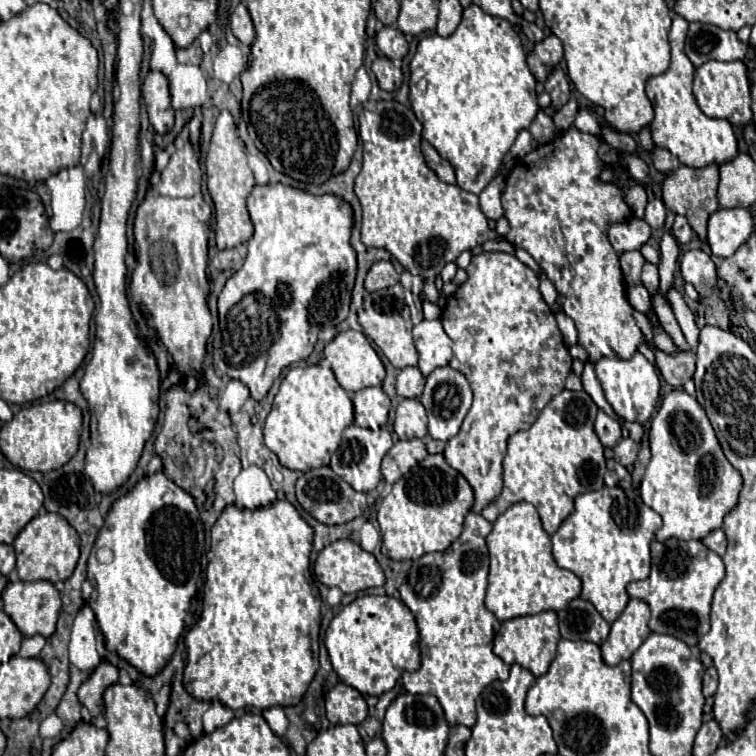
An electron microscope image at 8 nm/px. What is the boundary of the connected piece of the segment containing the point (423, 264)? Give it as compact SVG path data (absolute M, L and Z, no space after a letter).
M378 102L376 110L364 110L358 120L364 162L356 176L354 194L362 204L362 242L388 250L408 272L422 276L426 286L434 286L436 276L448 262L492 236L478 196L440 182L426 166L420 152L422 124L410 104Z

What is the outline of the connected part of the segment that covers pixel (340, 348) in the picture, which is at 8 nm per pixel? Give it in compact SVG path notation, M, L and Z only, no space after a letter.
M356 330L340 332L332 342L328 342L324 346L324 358L330 362L338 384L348 392L366 386L380 386L386 376L376 350L370 346L366 336Z

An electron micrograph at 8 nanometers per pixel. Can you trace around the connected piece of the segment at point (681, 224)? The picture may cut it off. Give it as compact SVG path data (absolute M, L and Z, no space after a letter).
M676 216L674 220L674 226L672 226L672 236L680 242L680 244L688 244L690 238L692 238L692 228L688 224L688 220L684 216Z

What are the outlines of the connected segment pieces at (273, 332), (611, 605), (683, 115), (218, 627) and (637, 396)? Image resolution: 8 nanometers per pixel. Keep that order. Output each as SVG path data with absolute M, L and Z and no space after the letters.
M266 184L266 186L254 186L252 194L248 196L248 212L254 224L254 236L248 240L248 256L244 260L244 266L234 272L228 280L224 290L218 296L218 316L220 316L220 330L222 330L222 348L220 350L212 350L212 360L216 370L220 370L224 376L240 380L242 384L248 386L250 396L254 400L262 400L270 386L274 384L274 380L280 376L280 372L290 366L292 362L298 362L302 358L308 358L316 346L318 340L318 332L322 330L322 326L330 326L330 324L338 324L342 320L346 320L348 316L348 306L350 306L350 294L352 294L352 286L354 286L354 278L356 278L356 252L350 246L350 234L352 234L352 208L338 196L334 194L326 194L326 196L312 196L308 192L302 192L298 188L290 188L284 184Z
M602 488L596 492L580 494L574 502L574 514L570 514L558 532L552 536L552 556L560 568L574 572L582 580L582 600L594 604L594 608L602 614L606 622L614 622L622 610L626 608L630 596L626 586L634 580L644 580L650 574L650 542L654 540L656 530L660 528L660 516L644 506L640 494L636 490L622 490L622 488Z
M674 16L672 28L670 28L670 46L672 46L672 62L670 68L660 74L652 76L646 82L646 94L654 106L654 120L650 124L652 140L658 148L670 150L674 156L678 156L680 164L690 168L704 168L710 164L722 166L732 162L738 156L738 138L734 134L734 126L728 120L718 120L706 116L692 94L692 78L694 78L694 66L684 54L684 38L686 38L688 22L680 16Z
M278 500L268 508L258 510L238 510L236 506L224 508L222 516L216 520L212 528L212 548L210 548L210 562L206 568L206 584L204 584L204 610L200 620L192 626L186 634L186 666L184 666L184 688L196 700L220 700L230 710L244 710L244 708L258 708L266 710L272 706L296 706L304 692L308 690L316 670L318 670L318 632L320 632L320 592L314 584L310 574L310 550L312 550L312 536L314 530L300 518L296 508L288 500Z
M636 352L630 360L600 358L596 362L596 376L600 380L608 404L622 420L646 424L652 418L660 398L660 378L656 374L654 364L648 362L640 352Z

